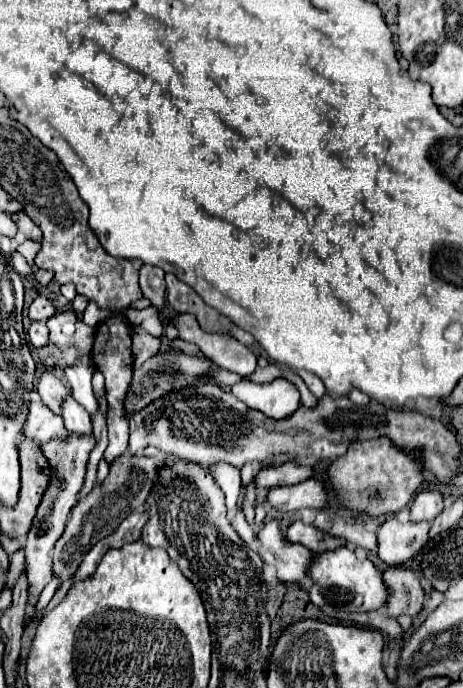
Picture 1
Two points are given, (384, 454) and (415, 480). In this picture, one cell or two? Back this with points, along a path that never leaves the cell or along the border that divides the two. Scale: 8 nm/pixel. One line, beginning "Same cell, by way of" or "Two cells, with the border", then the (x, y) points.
Same cell, by way of (415, 477)

